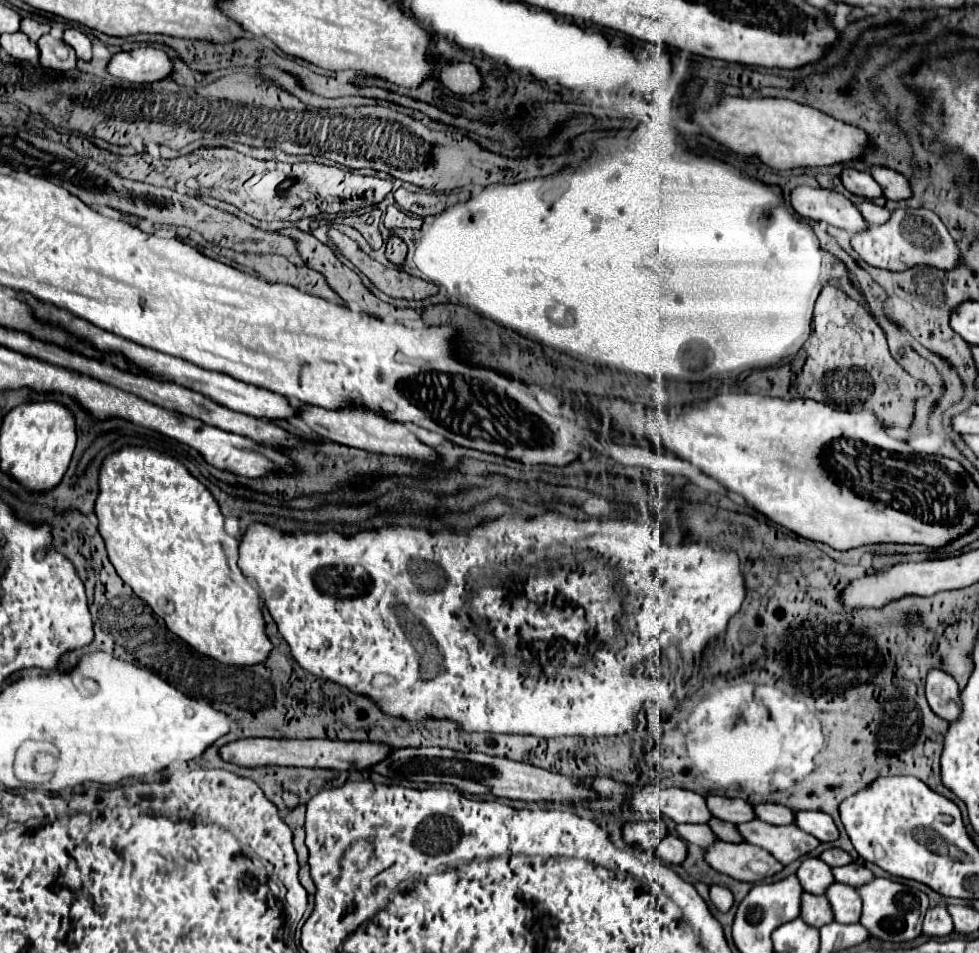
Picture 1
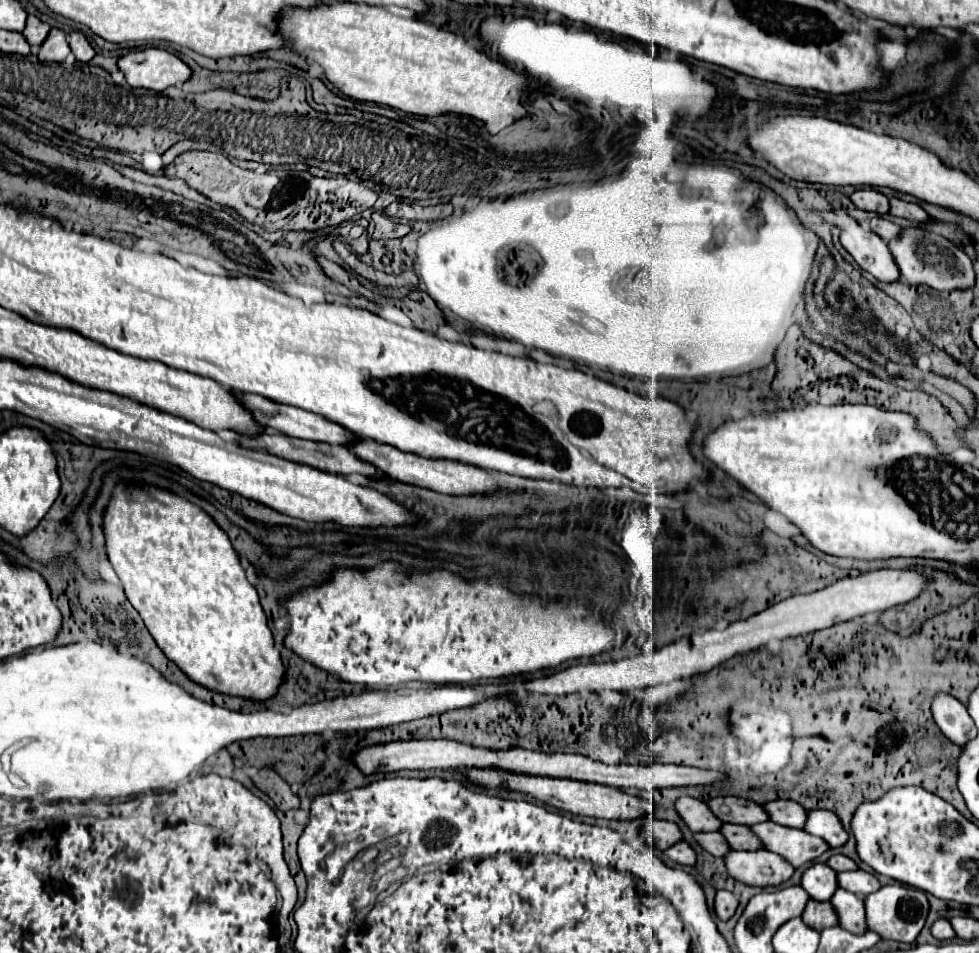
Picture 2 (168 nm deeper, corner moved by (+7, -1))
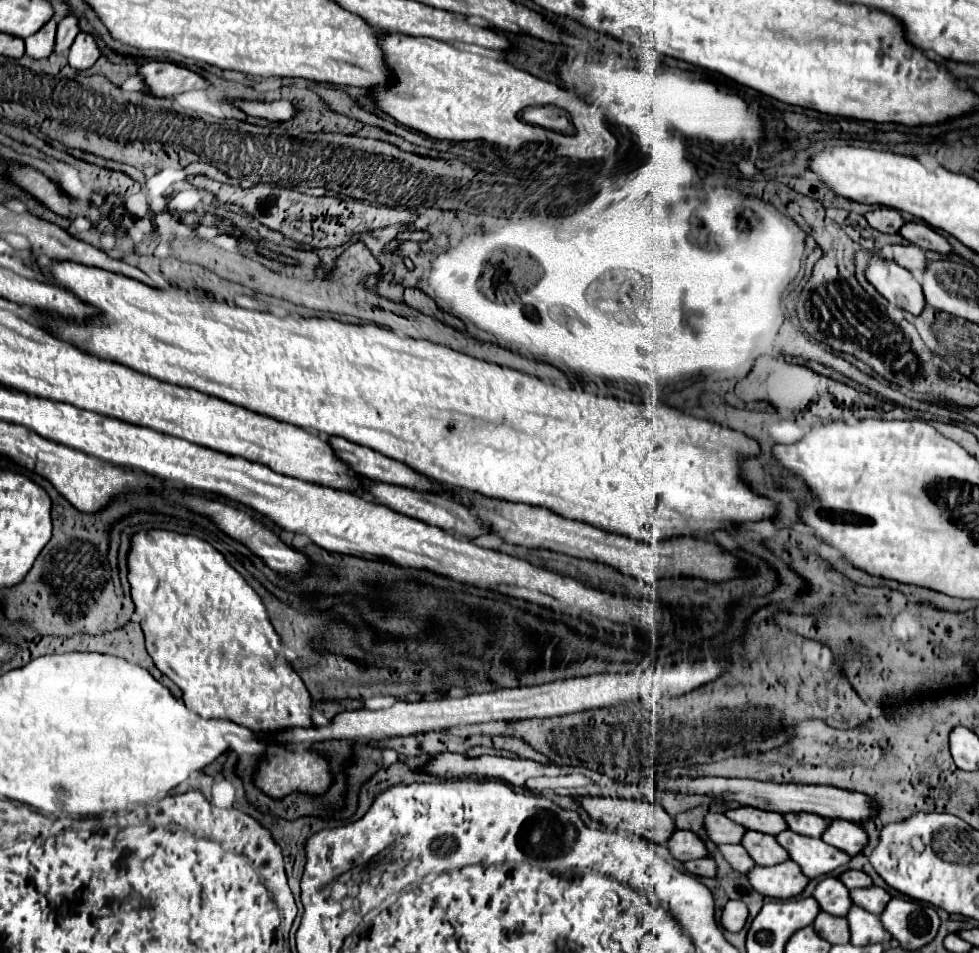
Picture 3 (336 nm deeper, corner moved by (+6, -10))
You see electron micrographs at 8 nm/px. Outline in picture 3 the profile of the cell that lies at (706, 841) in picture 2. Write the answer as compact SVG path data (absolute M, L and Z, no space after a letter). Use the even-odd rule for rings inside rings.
M720 845L720 851L724 859L732 865L732 869L740 873L748 873L752 867L756 867L756 861L748 855L748 851L742 845Z

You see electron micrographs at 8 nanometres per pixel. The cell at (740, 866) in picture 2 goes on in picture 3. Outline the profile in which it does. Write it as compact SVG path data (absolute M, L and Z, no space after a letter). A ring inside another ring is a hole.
M784 861L772 867L754 867L748 873L748 879L758 893L776 899L800 895L810 881L794 861Z

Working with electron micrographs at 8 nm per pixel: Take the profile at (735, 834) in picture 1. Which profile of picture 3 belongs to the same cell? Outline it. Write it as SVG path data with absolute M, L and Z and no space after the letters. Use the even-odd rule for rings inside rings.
M746 831L744 839L742 839L742 847L750 853L750 857L758 865L778 865L778 863L784 863L790 859L788 851L784 851L784 847L780 847L780 843L776 843L774 835Z

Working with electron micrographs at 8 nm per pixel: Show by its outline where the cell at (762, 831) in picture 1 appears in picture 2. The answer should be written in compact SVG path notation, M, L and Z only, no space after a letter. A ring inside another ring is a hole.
M771 820L755 824L751 826L751 830L761 840L763 848L767 848L769 852L781 854L781 858L785 858L795 868L799 868L809 860L815 860L829 848L823 838L811 836L805 830L779 826Z

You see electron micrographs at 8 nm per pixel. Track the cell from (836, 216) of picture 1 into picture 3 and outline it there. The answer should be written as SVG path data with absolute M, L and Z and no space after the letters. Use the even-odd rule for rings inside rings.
M870 259L866 267L866 279L876 287L876 291L886 297L896 307L920 315L926 307L926 299L920 287L920 281L904 267L896 263L878 263L878 259Z

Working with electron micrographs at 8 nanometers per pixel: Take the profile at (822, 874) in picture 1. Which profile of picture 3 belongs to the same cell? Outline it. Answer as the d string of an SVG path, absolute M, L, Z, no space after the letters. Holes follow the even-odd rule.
M826 877L824 881L818 883L818 887L814 891L814 899L820 903L822 911L836 915L836 917L846 917L848 907L854 905L846 885L834 877Z

